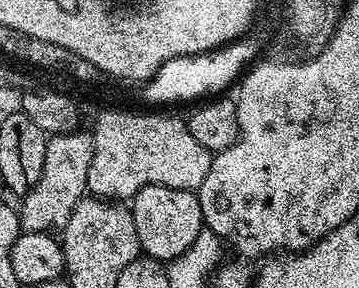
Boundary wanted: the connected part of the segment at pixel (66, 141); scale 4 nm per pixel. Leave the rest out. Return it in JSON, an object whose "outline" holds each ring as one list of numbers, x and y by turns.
{"outline":[[76,130,64,136,52,136,45,146,45,166,41,170,41,178,37,178,37,186,28,190,18,205,19,226,24,232,62,233,65,222,69,222,69,214,73,214,73,206,88,195,87,179,89,166,93,162,93,138,91,132]]}

